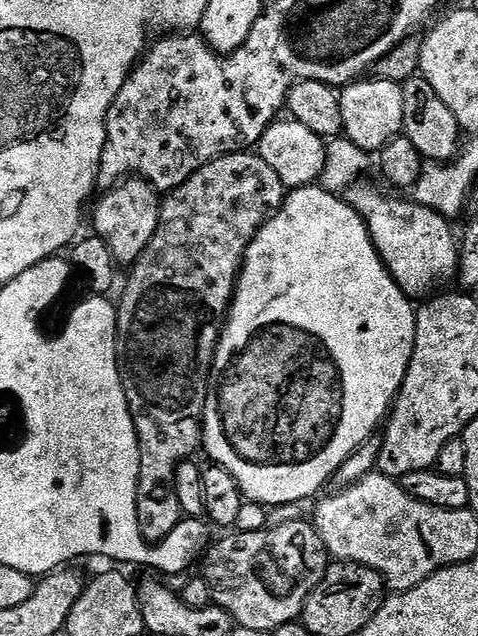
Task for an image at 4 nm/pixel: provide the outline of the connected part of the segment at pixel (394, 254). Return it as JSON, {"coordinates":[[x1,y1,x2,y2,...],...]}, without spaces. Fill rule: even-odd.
{"coordinates":[[355,181,344,193,344,198,350,204,351,209,365,221,370,230,370,240,374,242,374,248,378,256,382,258,390,276,396,281,398,288,406,294,411,301,425,301,435,293,441,292,445,283,454,283,458,274,458,252,460,250,459,240,454,239,454,231,451,220,444,218,440,213,428,209,424,205,413,201,405,203,402,199,389,199,381,195,376,188,366,181]]}

